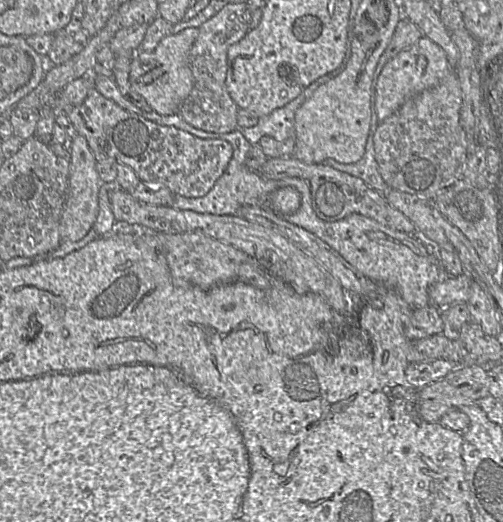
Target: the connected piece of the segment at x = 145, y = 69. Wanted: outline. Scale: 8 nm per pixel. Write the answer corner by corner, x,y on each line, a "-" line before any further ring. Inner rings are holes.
187,28
179,33
164,37
152,51
137,51
131,61
129,81
135,92
140,94
158,114
178,114
183,101
189,96
194,78
188,63
189,52
199,34
198,28

